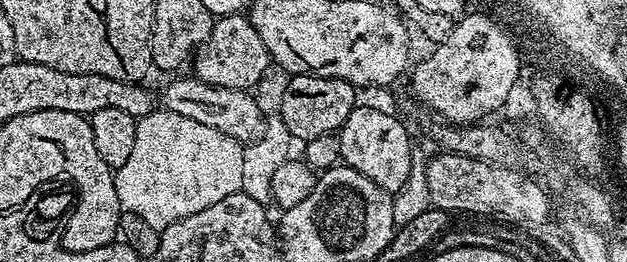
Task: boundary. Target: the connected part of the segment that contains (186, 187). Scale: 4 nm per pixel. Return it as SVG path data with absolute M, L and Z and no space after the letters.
M161 107L137 118L137 123L132 155L114 175L123 210L140 215L149 226L161 231L241 190L244 155L236 139Z

